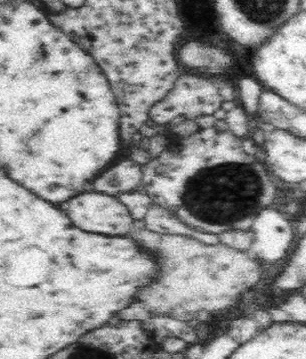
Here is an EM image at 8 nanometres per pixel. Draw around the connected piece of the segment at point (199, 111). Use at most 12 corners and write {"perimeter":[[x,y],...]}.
{"perimeter":[[180,74],[150,123],[212,116],[225,102],[213,81]]}

